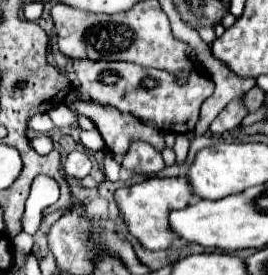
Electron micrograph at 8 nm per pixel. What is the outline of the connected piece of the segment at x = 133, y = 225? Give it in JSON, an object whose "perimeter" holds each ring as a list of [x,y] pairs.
{"perimeter":[[[167,177],[167,179],[145,179],[141,183],[135,183],[131,187],[123,187],[115,191],[115,201],[119,207],[119,213],[125,221],[127,231],[139,239],[141,247],[157,251],[157,249],[167,249],[171,241],[175,241],[175,235],[167,231],[167,215],[173,209],[181,209],[187,205],[191,199],[191,191],[187,191],[187,179],[183,177]]]}

